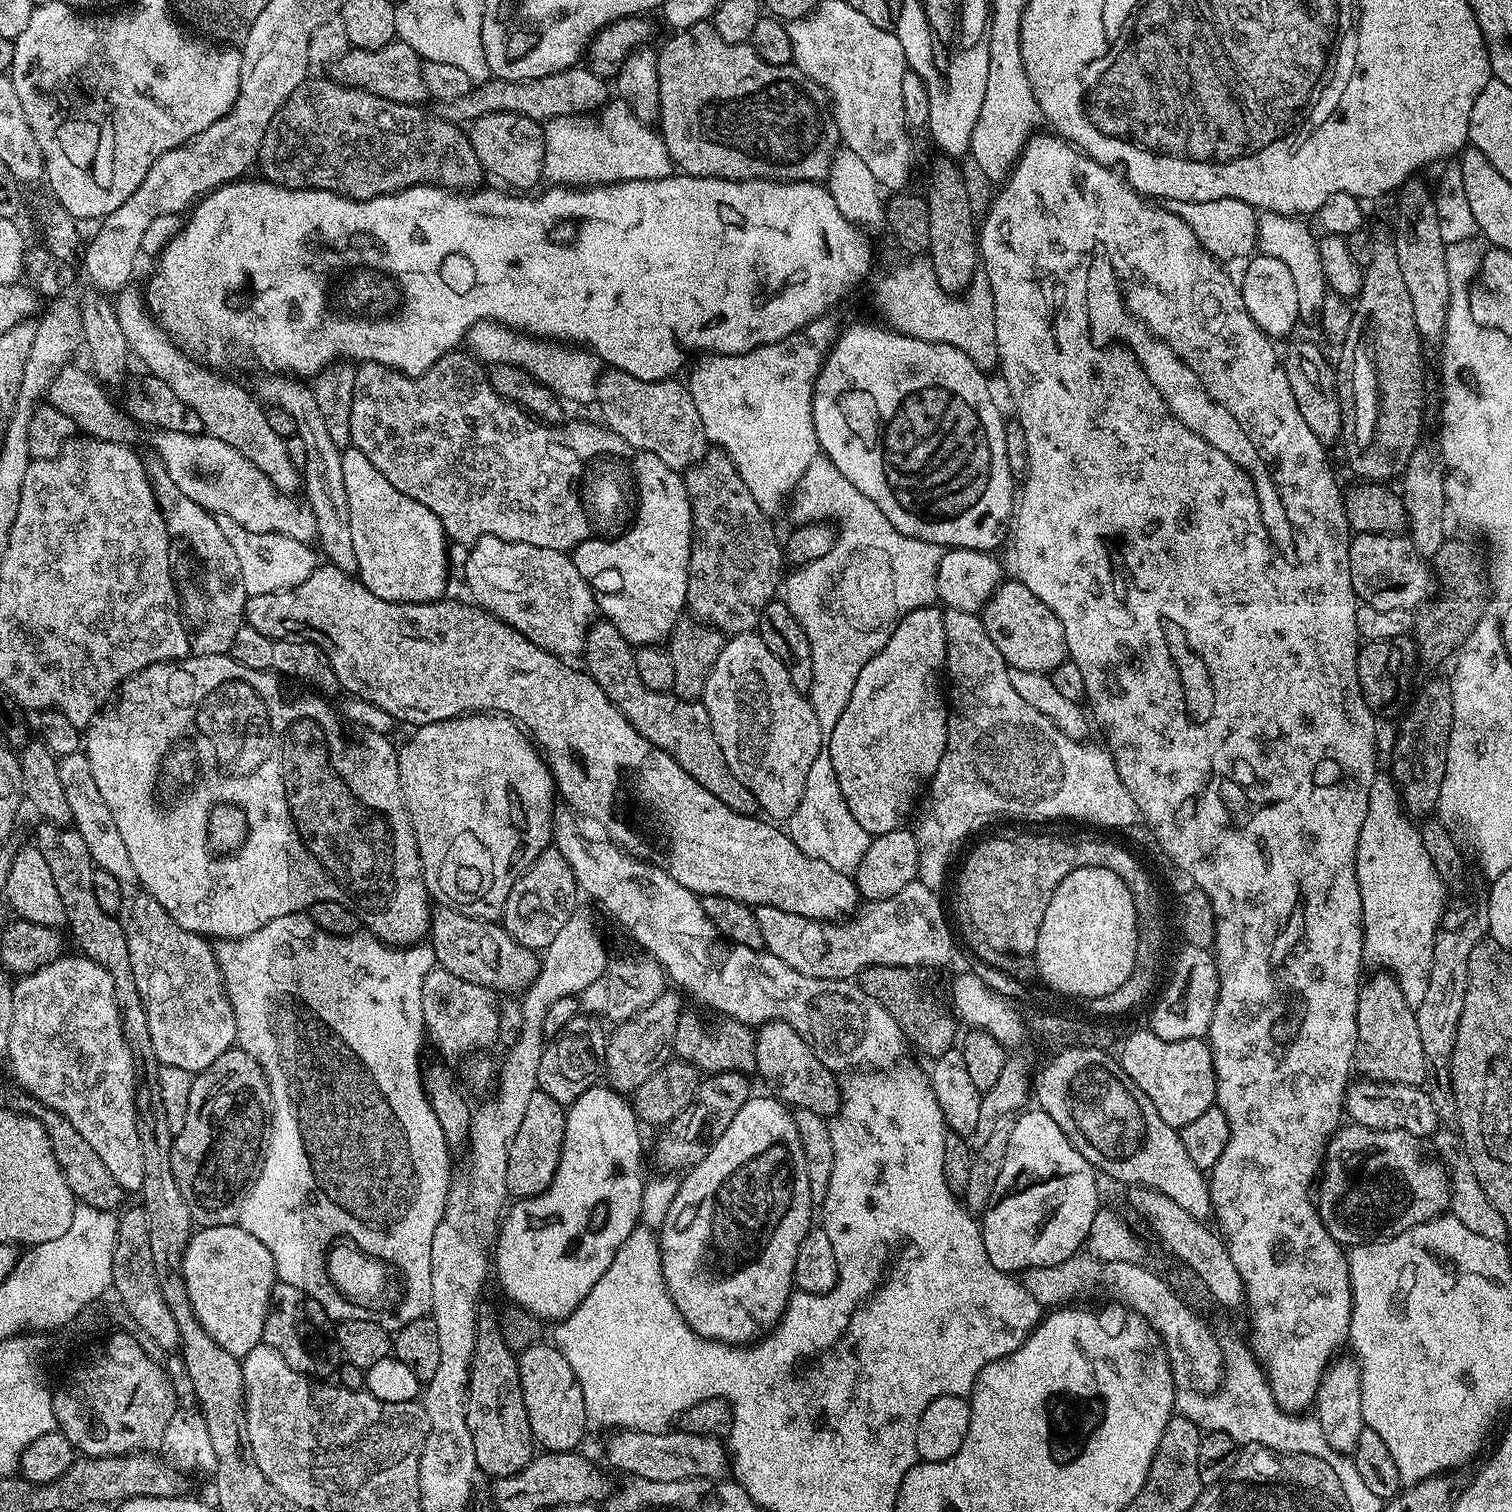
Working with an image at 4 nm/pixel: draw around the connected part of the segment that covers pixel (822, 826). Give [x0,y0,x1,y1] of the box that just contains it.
[786,750,872,874]

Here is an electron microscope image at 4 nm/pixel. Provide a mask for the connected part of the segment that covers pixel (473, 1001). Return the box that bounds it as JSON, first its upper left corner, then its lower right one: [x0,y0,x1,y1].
[422,966,501,1062]

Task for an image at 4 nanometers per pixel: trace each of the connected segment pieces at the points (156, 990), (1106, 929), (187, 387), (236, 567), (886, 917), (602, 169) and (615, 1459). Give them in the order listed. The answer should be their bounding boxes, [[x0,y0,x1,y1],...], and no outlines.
[[58,751,236,1074],[1034,866,1137,1002],[114,286,302,493],[144,454,249,656],[754,878,952,980],[543,99,674,186],[604,1428,730,1482]]

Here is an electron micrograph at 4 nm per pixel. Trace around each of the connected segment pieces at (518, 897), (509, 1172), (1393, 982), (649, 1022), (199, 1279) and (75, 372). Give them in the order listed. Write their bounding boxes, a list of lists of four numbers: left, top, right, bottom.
[[504,846,578,950],[506,1091,565,1197],[1354,970,1430,1085],[606,990,682,1094],[182,1223,278,1358],[46,366,141,445]]

